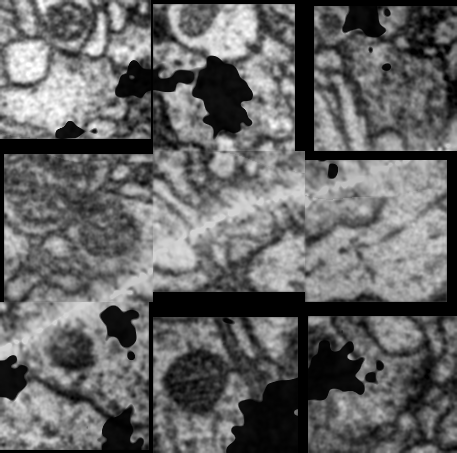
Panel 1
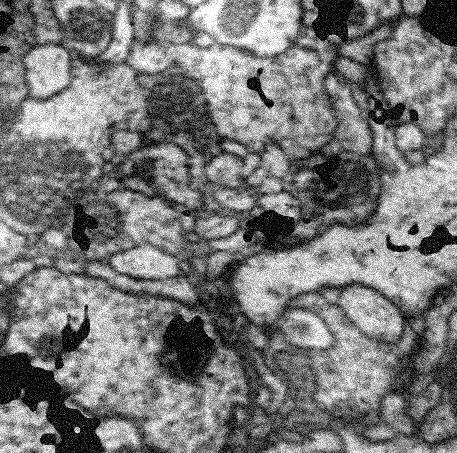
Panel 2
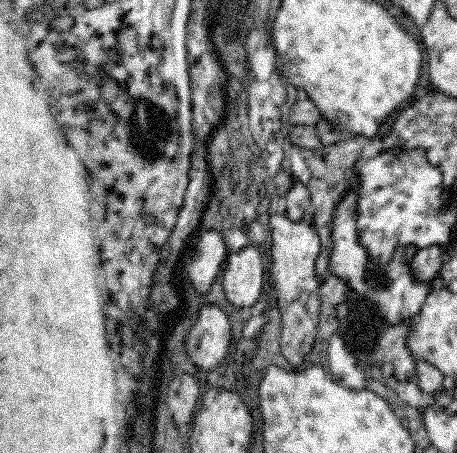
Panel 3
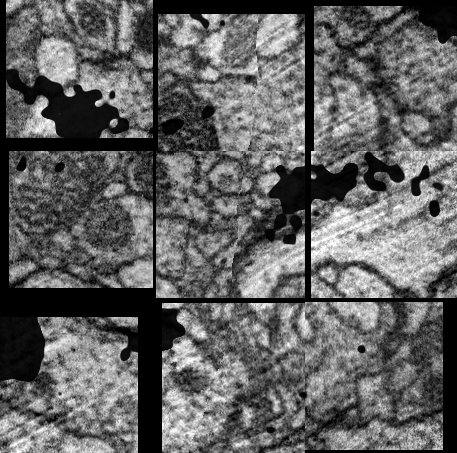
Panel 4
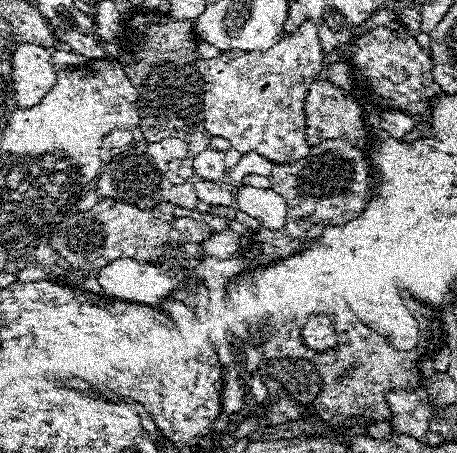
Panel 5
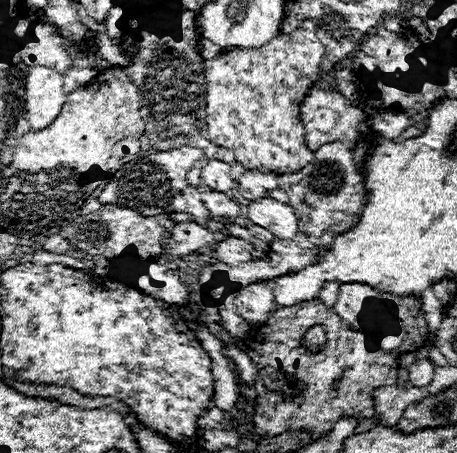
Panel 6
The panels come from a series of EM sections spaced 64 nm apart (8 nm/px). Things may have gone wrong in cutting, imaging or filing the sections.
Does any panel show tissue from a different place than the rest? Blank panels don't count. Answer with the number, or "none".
3

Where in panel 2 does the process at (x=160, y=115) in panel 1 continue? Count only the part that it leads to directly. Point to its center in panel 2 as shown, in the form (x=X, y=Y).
(x=177, y=104)

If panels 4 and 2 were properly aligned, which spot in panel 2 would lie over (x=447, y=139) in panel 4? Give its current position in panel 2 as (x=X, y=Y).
(x=436, y=156)

